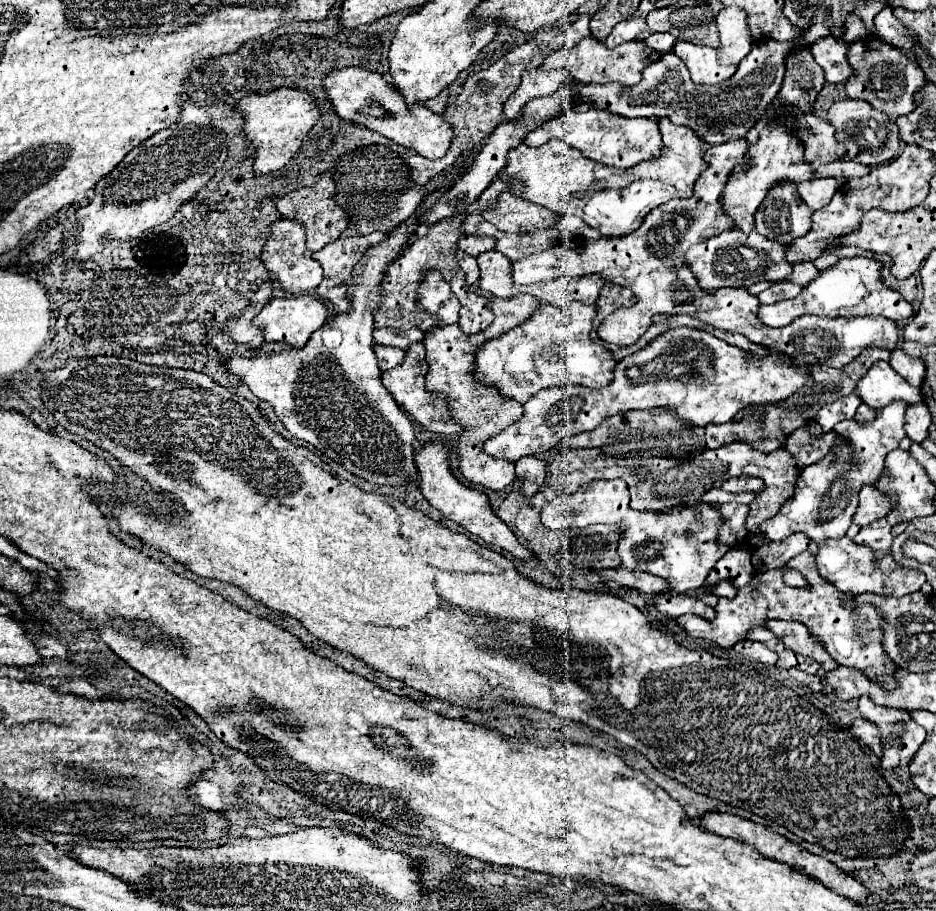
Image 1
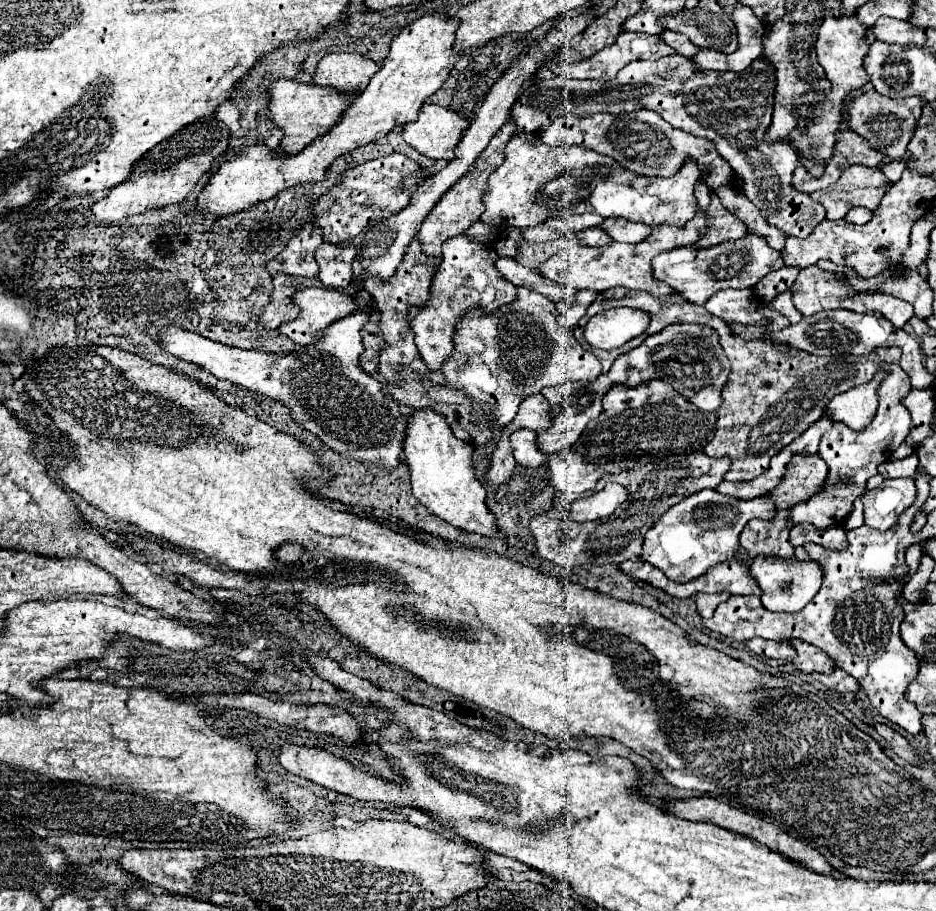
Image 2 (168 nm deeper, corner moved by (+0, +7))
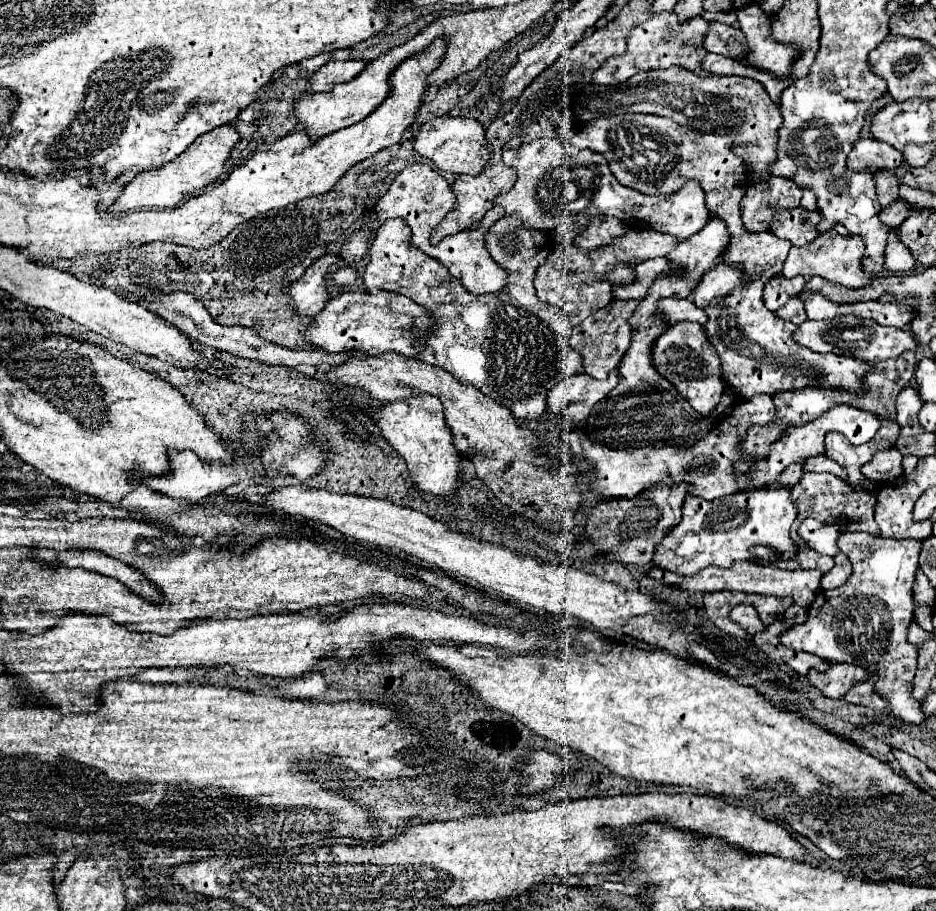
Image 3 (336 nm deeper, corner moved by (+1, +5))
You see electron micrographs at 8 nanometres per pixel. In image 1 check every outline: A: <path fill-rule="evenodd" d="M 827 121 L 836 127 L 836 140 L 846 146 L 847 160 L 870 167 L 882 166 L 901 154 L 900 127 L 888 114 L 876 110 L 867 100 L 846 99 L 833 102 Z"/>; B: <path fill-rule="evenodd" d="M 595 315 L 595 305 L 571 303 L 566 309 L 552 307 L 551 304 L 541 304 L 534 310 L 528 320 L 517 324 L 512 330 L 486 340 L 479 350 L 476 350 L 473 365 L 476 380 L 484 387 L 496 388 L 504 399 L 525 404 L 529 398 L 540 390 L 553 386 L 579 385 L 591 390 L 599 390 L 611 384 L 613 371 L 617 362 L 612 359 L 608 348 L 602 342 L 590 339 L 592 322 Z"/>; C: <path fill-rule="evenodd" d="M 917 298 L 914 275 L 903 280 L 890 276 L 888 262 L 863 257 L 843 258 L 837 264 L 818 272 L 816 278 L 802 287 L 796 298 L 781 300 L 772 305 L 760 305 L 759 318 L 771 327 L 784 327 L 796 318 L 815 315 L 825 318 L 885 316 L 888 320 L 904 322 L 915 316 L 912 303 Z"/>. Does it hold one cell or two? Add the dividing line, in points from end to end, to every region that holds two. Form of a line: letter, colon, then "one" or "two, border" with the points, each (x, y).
A: one
B: one
C: two, border (881, 262), (879, 269), (881, 281), (911, 303)

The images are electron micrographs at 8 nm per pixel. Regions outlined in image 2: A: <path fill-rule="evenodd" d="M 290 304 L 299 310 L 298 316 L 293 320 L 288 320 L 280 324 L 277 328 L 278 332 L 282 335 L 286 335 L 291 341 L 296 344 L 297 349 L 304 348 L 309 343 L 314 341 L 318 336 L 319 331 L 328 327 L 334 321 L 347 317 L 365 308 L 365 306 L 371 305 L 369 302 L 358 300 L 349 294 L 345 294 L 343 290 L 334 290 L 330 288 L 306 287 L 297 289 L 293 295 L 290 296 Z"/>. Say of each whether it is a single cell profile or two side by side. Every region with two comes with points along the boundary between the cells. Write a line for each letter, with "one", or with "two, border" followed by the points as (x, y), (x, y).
A: one

